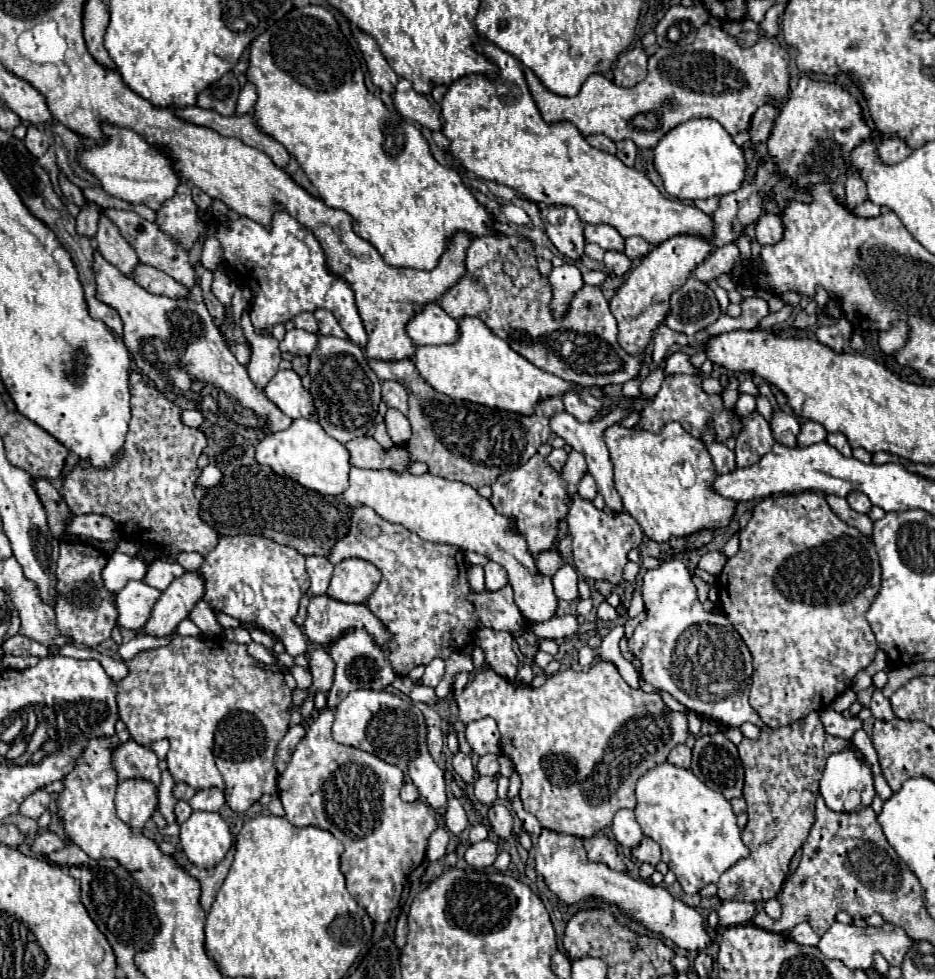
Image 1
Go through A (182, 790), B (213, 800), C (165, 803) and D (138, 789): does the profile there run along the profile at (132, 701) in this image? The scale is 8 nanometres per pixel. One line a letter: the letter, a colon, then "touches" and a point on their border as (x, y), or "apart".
A: touches (187, 784)
B: touches (216, 788)
C: touches (171, 775)
D: apart

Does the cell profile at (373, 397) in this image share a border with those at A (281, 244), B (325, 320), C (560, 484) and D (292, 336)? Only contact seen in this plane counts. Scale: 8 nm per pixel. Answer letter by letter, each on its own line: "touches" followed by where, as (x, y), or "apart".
A: touches (355, 343)
B: touches (333, 336)
C: apart
D: touches (316, 346)

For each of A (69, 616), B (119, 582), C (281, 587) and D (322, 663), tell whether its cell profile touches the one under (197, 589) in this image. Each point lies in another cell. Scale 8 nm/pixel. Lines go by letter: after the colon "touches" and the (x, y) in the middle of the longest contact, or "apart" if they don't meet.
A: apart
B: apart
C: touches (203, 582)
D: apart

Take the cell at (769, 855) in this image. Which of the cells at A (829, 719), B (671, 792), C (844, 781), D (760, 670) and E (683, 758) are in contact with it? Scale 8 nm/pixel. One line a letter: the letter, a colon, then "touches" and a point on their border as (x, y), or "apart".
A: touches (827, 732)
B: touches (739, 860)
C: touches (825, 764)
D: touches (791, 722)
E: apart

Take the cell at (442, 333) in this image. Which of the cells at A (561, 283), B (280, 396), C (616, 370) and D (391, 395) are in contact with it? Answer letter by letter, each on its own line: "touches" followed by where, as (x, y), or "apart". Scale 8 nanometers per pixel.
A: apart
B: apart
C: touches (446, 311)
D: apart

